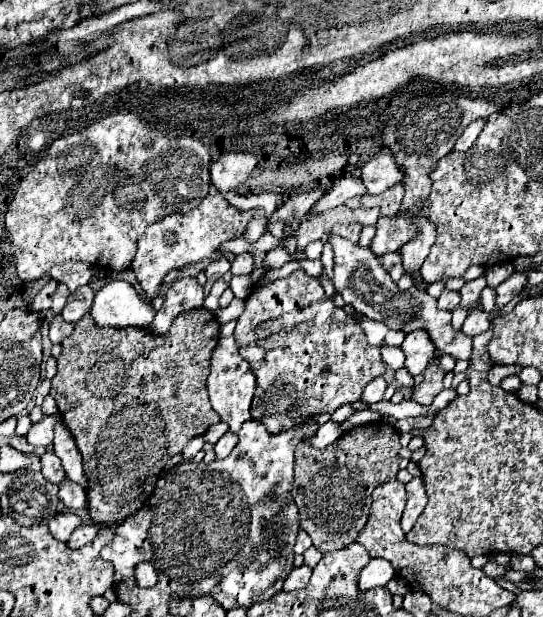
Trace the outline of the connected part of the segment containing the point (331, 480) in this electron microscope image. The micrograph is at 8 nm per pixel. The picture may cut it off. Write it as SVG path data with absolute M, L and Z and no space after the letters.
M387 421L361 425L325 449L315 449L305 441L297 445L293 499L299 507L301 529L321 553L343 549L357 539L367 521L373 489L397 477L399 449L399 431Z

